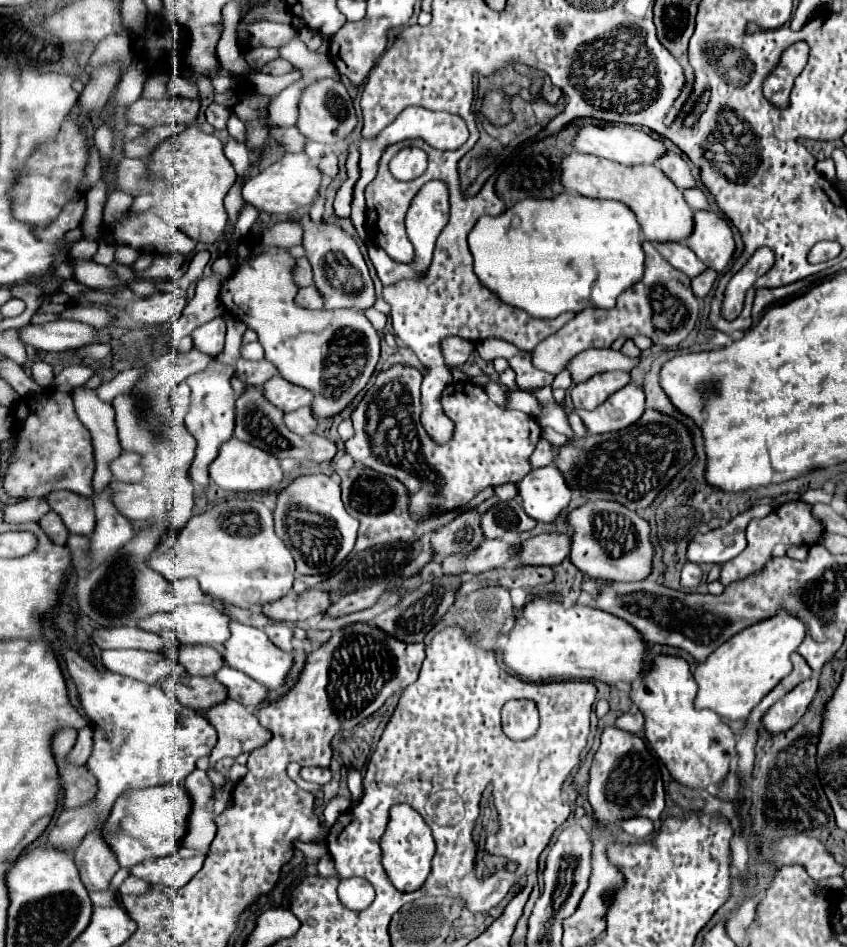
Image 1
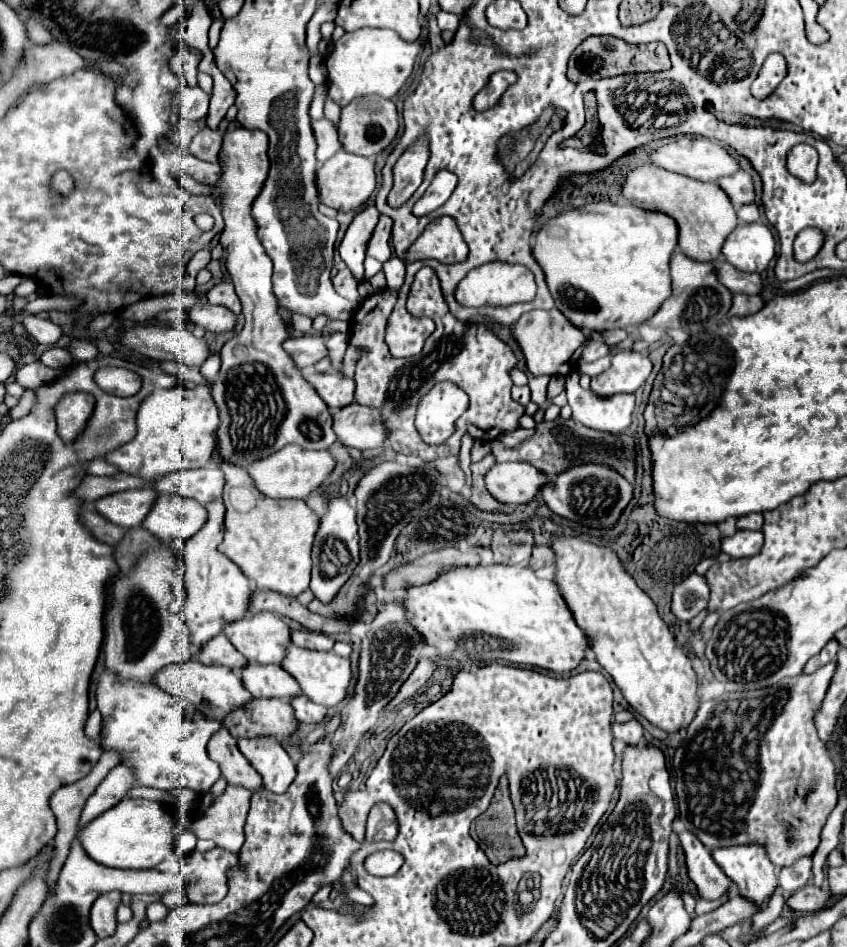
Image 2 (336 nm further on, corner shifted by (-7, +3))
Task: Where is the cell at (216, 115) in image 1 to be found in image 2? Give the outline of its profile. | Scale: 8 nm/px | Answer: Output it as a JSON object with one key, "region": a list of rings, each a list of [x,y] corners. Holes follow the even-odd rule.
{"region":[[[199,86],[181,90],[181,118],[187,122],[197,122],[207,116],[209,94],[205,94]]]}

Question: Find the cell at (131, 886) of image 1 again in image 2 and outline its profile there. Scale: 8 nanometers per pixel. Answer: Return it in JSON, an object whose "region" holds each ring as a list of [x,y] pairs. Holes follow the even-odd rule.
{"region":[[[153,902],[147,906],[147,920],[149,922],[155,922],[155,920],[161,920],[163,916],[167,916],[167,908],[161,904],[161,902]]]}

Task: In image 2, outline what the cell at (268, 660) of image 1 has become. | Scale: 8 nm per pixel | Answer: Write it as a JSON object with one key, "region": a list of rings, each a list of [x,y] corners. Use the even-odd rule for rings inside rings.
{"region":[[[291,644],[281,666],[291,676],[297,678],[303,694],[309,696],[315,704],[321,704],[321,706],[327,706],[327,708],[335,708],[349,696],[349,684],[351,684],[351,678],[353,678],[349,658],[341,658],[341,656],[337,656],[333,652],[305,650],[305,648],[297,648],[295,644]]]}

